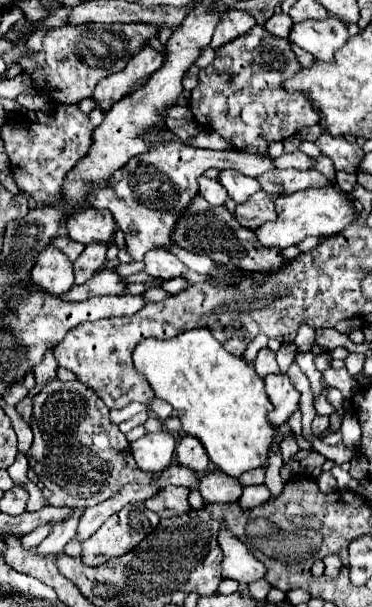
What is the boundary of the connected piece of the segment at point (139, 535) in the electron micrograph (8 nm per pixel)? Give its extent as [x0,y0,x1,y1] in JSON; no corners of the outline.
[81,502,159,566]

